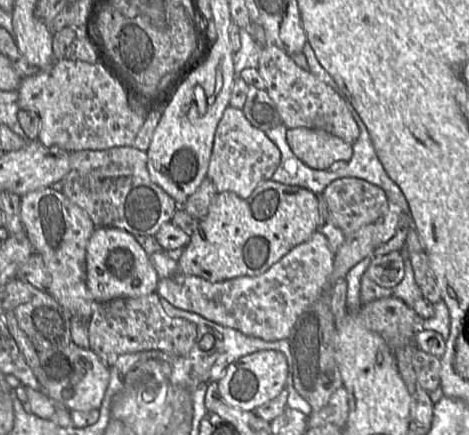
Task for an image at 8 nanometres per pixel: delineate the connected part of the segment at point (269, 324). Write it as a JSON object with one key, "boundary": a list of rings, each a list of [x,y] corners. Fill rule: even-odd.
{"boundary":[[[315,231],[265,272],[211,282],[198,276],[177,274],[159,279],[155,292],[174,307],[266,341],[287,338],[302,312],[327,288],[334,252],[323,233]]]}

